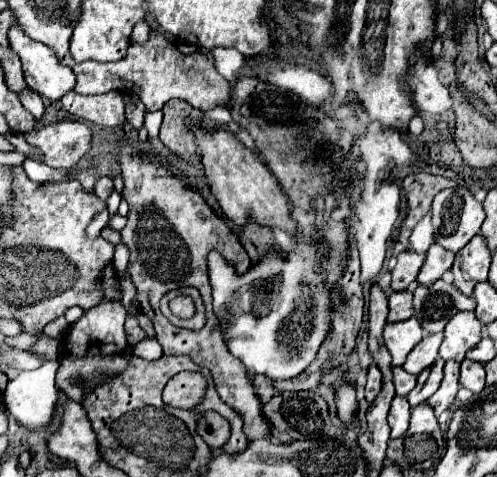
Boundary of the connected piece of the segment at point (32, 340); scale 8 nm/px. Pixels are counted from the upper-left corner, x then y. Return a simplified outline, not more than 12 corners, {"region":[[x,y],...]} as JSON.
{"region":[[20,332],[16,338],[4,338],[8,346],[30,350],[42,336]]}

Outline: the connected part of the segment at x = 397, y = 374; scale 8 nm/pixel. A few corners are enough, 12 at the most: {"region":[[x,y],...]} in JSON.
{"region":[[392,368],[396,396],[406,396],[416,386],[416,376]]}

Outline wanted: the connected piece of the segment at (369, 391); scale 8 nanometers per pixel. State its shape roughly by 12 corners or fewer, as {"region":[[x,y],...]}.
{"region":[[378,366],[368,368],[366,400],[372,402],[380,394],[382,374]]}

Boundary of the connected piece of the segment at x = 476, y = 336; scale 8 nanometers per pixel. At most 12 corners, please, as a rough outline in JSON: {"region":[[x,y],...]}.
{"region":[[458,312],[444,328],[440,358],[464,360],[480,342],[474,312]]}

